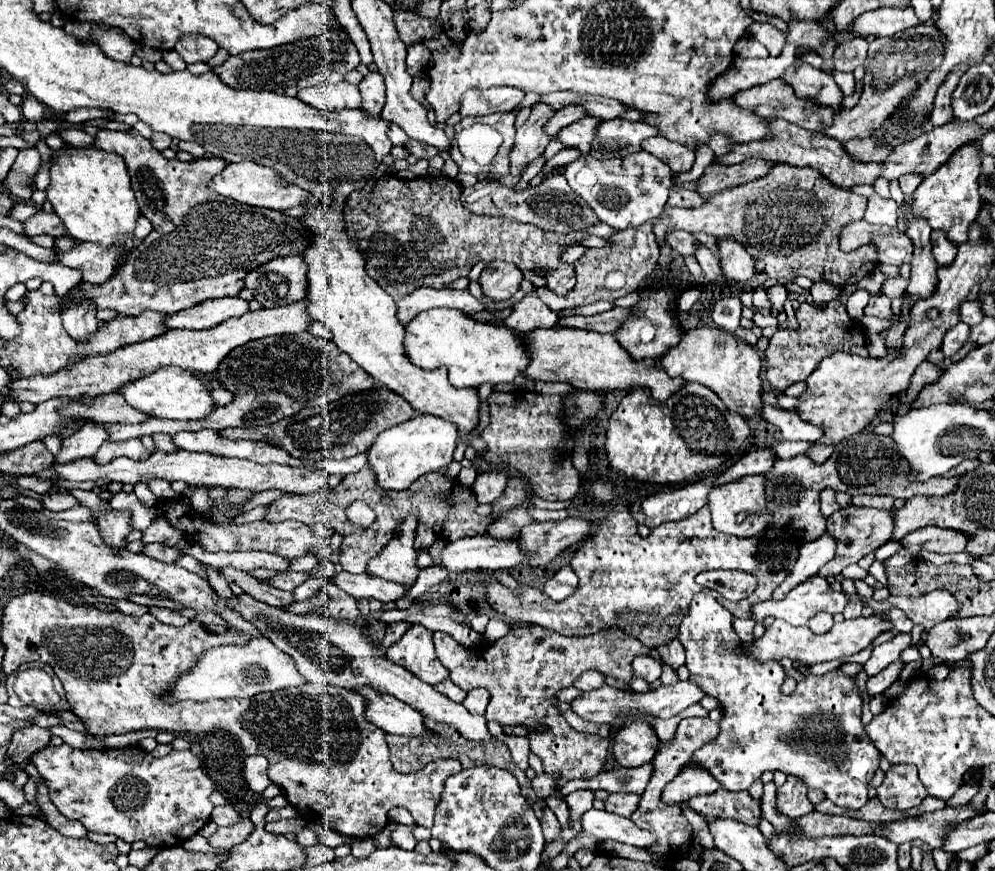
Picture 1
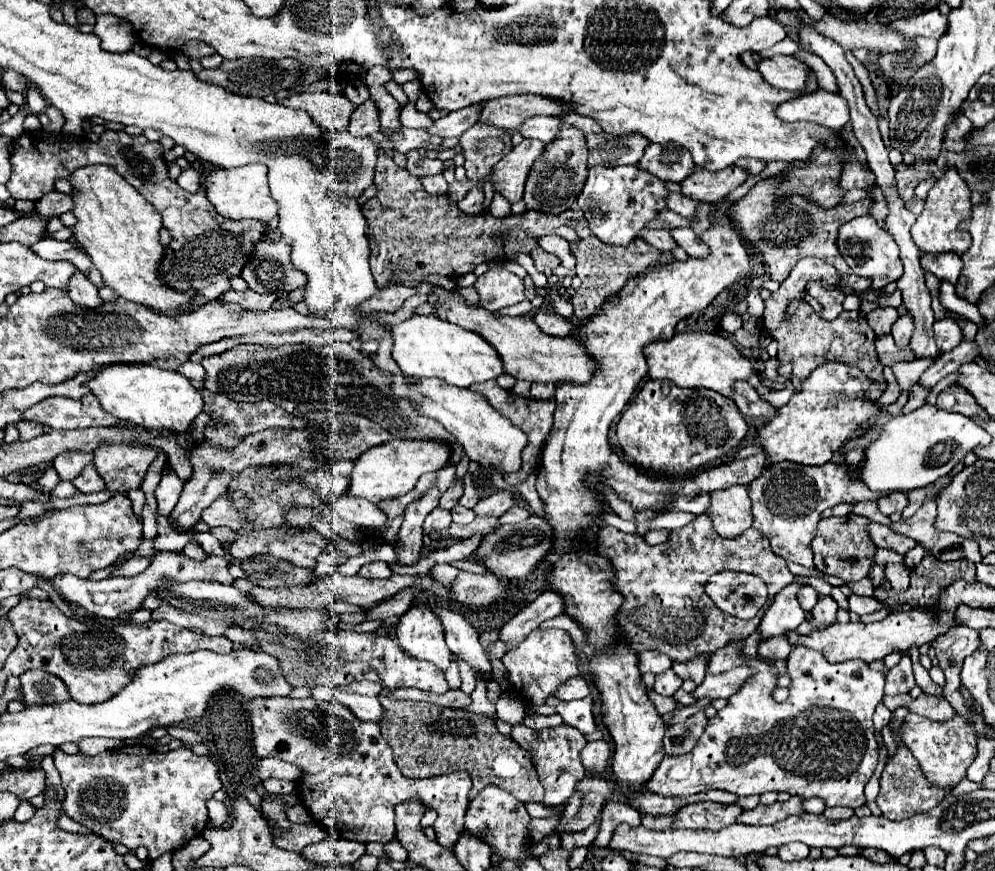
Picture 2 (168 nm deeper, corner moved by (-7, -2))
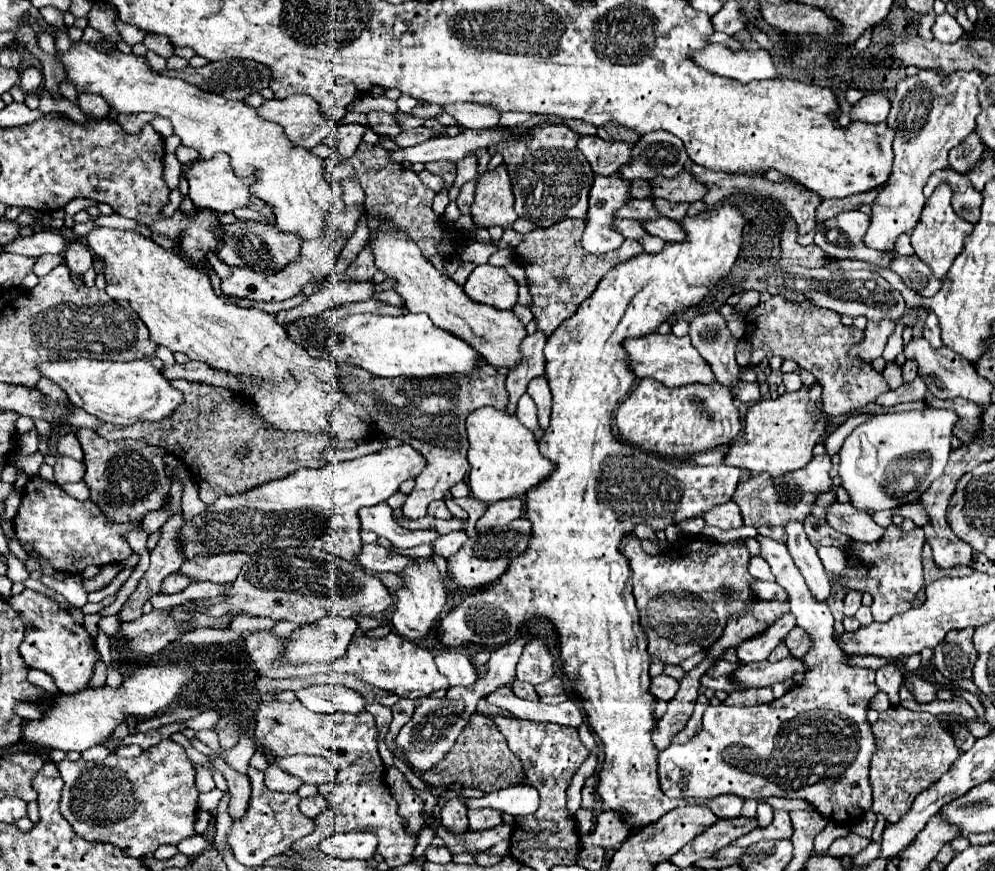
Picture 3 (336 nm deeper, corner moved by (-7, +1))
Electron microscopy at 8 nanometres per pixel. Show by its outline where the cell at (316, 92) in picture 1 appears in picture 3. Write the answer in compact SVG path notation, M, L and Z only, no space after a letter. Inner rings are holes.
M308 95L288 97L284 101L270 99L264 101L264 105L256 111L262 119L282 125L290 143L304 149L312 149L314 145L322 143L324 137L336 129L336 123L324 119L320 107Z

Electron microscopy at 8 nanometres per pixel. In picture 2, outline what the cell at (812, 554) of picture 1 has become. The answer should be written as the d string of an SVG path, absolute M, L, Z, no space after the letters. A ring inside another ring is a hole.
M792 582L774 596L774 602L768 606L766 616L760 622L762 640L766 640L770 636L780 636L786 630L794 630L806 618L800 602L796 598L796 592L802 586L804 586L802 582Z

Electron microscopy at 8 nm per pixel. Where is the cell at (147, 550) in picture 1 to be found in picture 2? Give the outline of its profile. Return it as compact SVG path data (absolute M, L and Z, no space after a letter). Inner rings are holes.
M134 556L116 568L116 576L134 576L144 572L152 564L152 556Z

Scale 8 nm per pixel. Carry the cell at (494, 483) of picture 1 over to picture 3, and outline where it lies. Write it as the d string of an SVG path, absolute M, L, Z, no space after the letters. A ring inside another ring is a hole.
M508 499L508 501L496 501L488 505L488 511L480 517L476 523L476 531L490 531L498 527L506 527L510 521L522 517L522 499Z

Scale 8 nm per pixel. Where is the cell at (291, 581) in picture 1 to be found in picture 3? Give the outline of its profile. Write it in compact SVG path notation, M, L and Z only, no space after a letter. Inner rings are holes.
M452 531L448 535L442 535L438 541L434 541L434 549L436 549L436 555L442 555L444 559L448 559L452 553L456 553L464 541L466 541L466 533L464 531Z

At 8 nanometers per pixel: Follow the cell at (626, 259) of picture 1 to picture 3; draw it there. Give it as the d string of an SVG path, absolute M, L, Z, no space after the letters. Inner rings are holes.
M564 219L552 227L546 227L546 229L540 227L526 233L522 237L522 243L514 251L518 265L524 267L526 277L530 281L528 285L532 295L530 311L534 313L534 319L536 319L536 331L544 331L546 337L550 337L562 325L562 321L570 319L576 313L582 301L594 293L604 273L608 273L614 265L644 251L638 241L626 239L626 243L622 243L620 249L616 249L614 253L608 253L606 257L590 255L590 253L584 253L580 245L582 231L584 231L584 221Z

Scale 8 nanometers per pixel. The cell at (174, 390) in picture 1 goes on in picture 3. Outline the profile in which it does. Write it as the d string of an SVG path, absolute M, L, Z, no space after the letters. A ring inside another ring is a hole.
M70 359L70 361L46 361L38 369L42 377L60 385L70 403L88 411L104 423L132 425L136 421L158 421L168 417L180 401L182 393L172 389L170 381L164 381L162 373L148 361L96 361L96 359Z

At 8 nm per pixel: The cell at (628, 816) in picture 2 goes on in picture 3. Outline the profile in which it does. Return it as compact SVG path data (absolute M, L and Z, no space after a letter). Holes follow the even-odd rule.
M606 811L598 815L592 833L582 837L582 845L610 851L610 849L616 849L620 843L624 843L628 835L630 835L630 829L628 825L624 825L624 821L620 821L620 813Z

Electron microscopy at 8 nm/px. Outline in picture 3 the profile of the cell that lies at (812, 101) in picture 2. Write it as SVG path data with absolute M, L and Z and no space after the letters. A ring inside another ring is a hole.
M868 93L860 99L860 103L852 105L850 117L866 121L866 123L882 123L882 121L886 121L890 107L892 107L892 103L888 97L884 97L880 93Z

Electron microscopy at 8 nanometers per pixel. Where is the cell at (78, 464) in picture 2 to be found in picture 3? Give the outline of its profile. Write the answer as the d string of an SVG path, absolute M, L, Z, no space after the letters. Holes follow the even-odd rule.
M58 457L58 463L54 465L54 481L58 485L66 483L78 483L82 481L84 465L80 461L74 461L70 457Z

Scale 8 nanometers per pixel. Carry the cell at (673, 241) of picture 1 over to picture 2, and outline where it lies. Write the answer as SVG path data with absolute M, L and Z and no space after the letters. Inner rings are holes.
M644 228L644 232L640 232L640 238L648 240L648 244L654 244L662 252L670 252L670 250L674 250L678 246L676 240L672 238L670 230L646 230Z

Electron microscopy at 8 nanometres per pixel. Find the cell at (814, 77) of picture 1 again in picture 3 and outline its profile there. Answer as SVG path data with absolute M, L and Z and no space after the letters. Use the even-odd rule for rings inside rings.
M712 43L706 45L702 51L692 53L690 59L710 73L716 73L720 77L730 77L742 83L776 77L774 63L768 51L764 49L732 51L728 43Z

